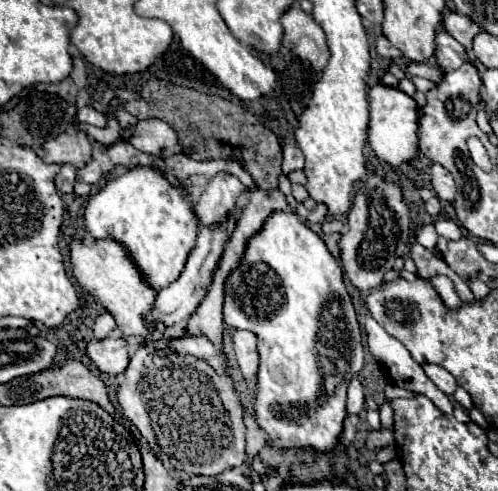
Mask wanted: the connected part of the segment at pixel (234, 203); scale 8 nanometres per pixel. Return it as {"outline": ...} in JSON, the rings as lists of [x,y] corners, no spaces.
{"outline":[[[220,172],[216,174],[202,196],[198,198],[198,204],[194,208],[194,214],[198,218],[198,226],[214,228],[228,220],[230,214],[238,210],[238,198],[242,196],[246,188],[240,184],[240,180],[232,174]]]}

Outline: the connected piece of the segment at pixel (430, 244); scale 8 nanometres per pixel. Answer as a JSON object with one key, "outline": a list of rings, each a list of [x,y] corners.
{"outline":[[[432,224],[424,226],[424,228],[418,232],[418,236],[416,236],[416,242],[422,244],[424,248],[428,248],[428,250],[436,246],[436,240],[438,240],[438,234],[436,234],[436,230],[434,230]]]}

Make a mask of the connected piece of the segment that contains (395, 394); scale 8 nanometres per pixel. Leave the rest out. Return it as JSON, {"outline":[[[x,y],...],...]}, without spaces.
{"outline":[[[394,384],[386,386],[386,398],[388,400],[394,400],[394,398],[414,398],[414,396],[418,396],[418,394],[412,392],[412,390],[406,390],[406,388],[400,388],[400,386],[394,386]]]}

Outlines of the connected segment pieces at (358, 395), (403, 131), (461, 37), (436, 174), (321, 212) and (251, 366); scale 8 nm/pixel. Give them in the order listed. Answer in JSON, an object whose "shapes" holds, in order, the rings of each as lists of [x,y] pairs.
{"shapes":[[[[358,378],[350,380],[346,410],[348,414],[360,414],[364,410],[364,392],[362,392],[362,384],[358,382]]],[[[374,84],[370,88],[370,124],[368,124],[368,146],[378,160],[392,168],[400,168],[418,156],[418,106],[402,90],[384,84]]],[[[448,12],[444,16],[444,28],[448,34],[452,34],[470,54],[470,60],[474,60],[474,54],[472,54],[472,38],[480,32],[480,26],[470,20],[468,16],[460,14],[460,12]]],[[[434,164],[432,166],[432,186],[436,190],[436,196],[440,200],[448,200],[452,202],[454,196],[456,196],[456,184],[454,184],[454,178],[450,176],[450,172],[440,166],[440,164]]],[[[298,204],[298,216],[304,222],[324,222],[326,220],[326,206],[318,204],[314,210],[308,210],[304,204]]],[[[234,330],[232,342],[236,350],[236,362],[240,366],[242,378],[252,382],[258,372],[258,352],[256,352],[256,336],[246,330]]]]}

